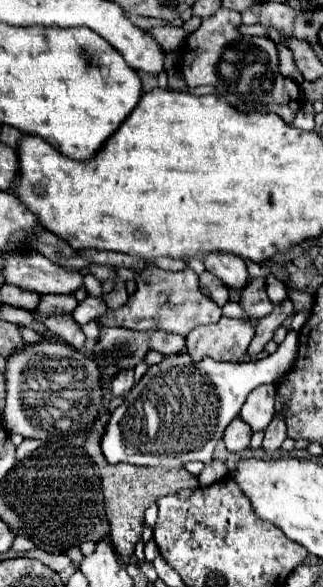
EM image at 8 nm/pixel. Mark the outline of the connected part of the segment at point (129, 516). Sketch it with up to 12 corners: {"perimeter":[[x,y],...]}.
{"perimeter":[[91,425],[85,451],[101,473],[111,543],[131,555],[143,513],[159,497],[193,489],[185,467],[109,465],[101,427]]}

